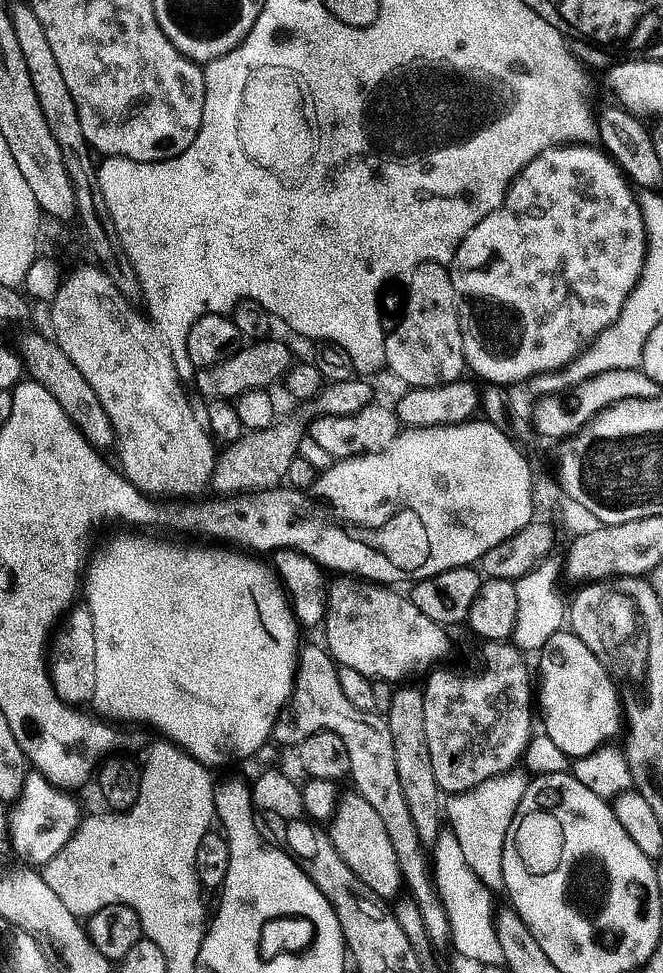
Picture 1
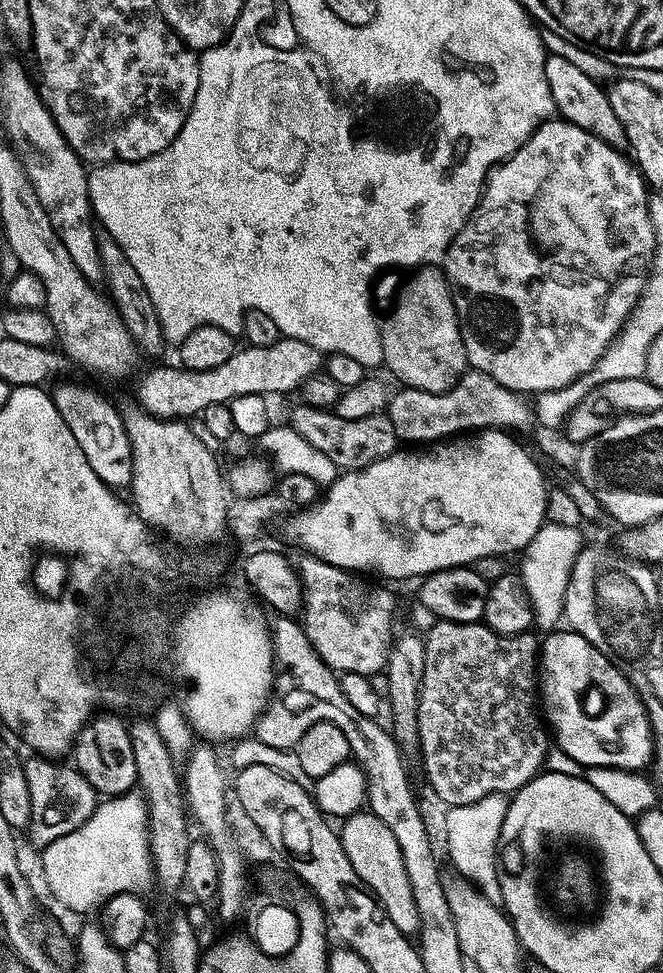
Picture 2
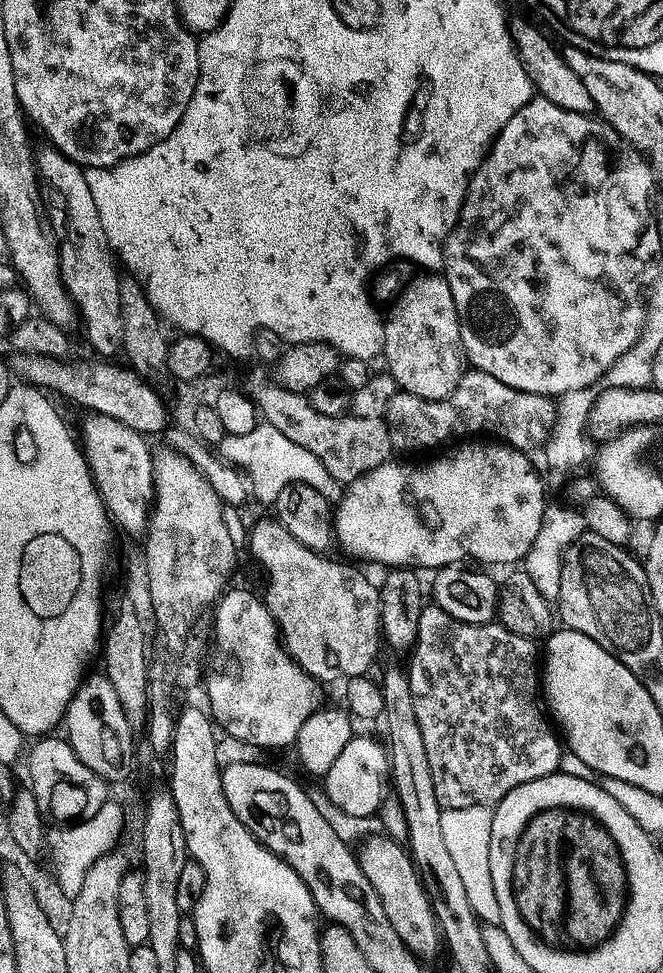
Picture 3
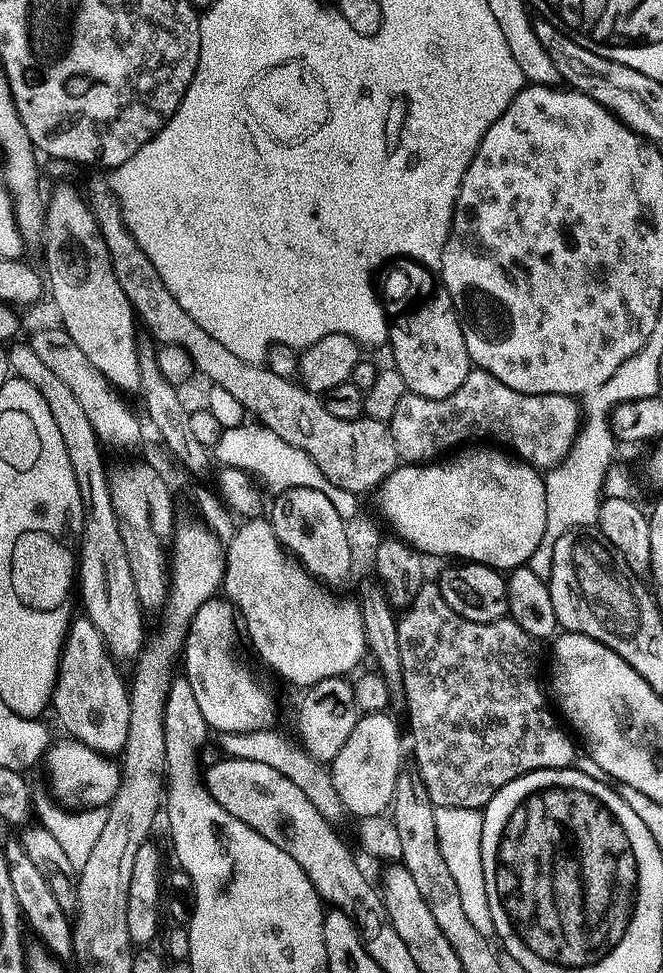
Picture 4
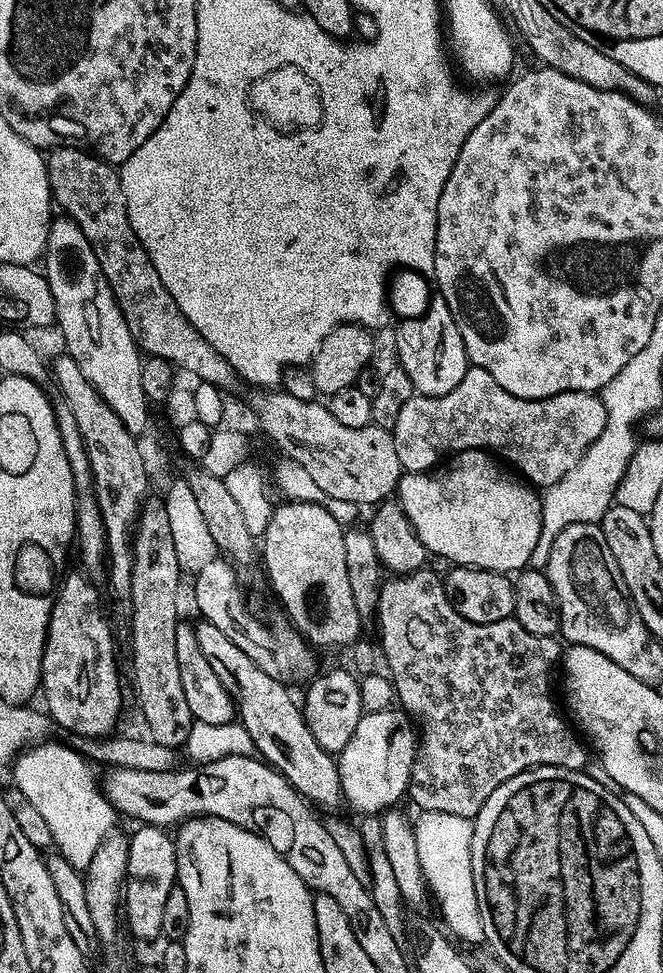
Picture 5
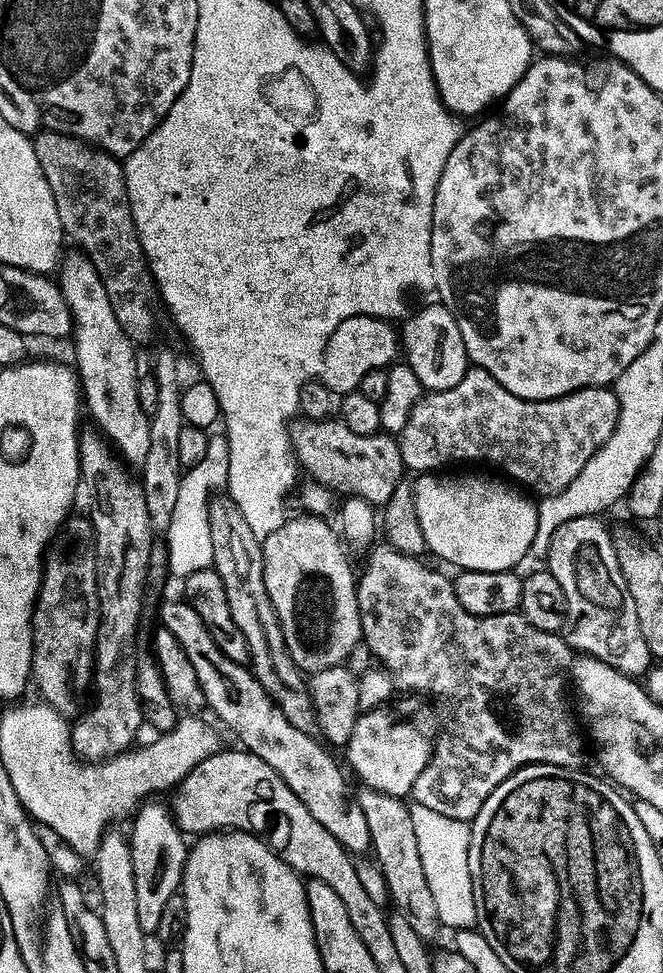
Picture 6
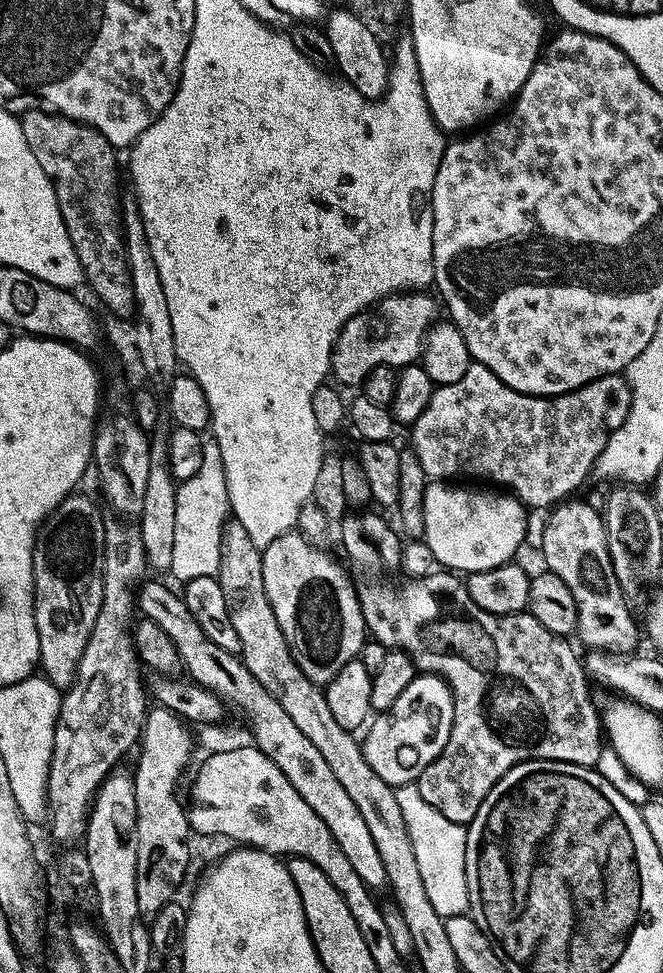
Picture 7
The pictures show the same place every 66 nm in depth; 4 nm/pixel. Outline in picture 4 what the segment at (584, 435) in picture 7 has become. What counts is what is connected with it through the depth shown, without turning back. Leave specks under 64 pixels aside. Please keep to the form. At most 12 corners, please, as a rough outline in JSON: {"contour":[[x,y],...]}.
{"contour":[[473,370],[450,398],[402,398],[408,466],[491,442],[529,468],[576,445],[571,396],[527,396]]}

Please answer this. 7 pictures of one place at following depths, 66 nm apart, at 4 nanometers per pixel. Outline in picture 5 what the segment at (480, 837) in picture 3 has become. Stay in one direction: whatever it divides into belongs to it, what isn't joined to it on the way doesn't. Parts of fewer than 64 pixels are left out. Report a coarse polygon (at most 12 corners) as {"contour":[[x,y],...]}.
{"contour":[[415,821],[424,879],[457,941],[487,945],[473,821]]}

